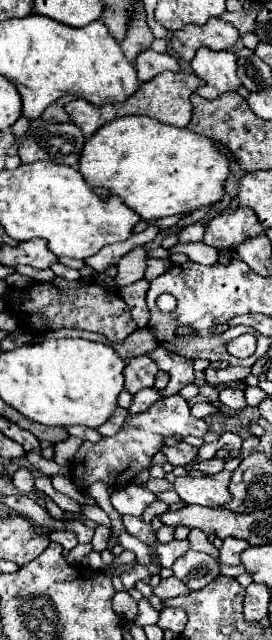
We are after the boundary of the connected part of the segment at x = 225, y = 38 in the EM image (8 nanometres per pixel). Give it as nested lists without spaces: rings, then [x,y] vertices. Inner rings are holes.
[[[211,18],[203,26],[183,26],[173,32],[171,48],[181,60],[189,62],[201,46],[207,46],[209,50],[229,50],[237,38],[239,32],[233,24],[221,18]]]

